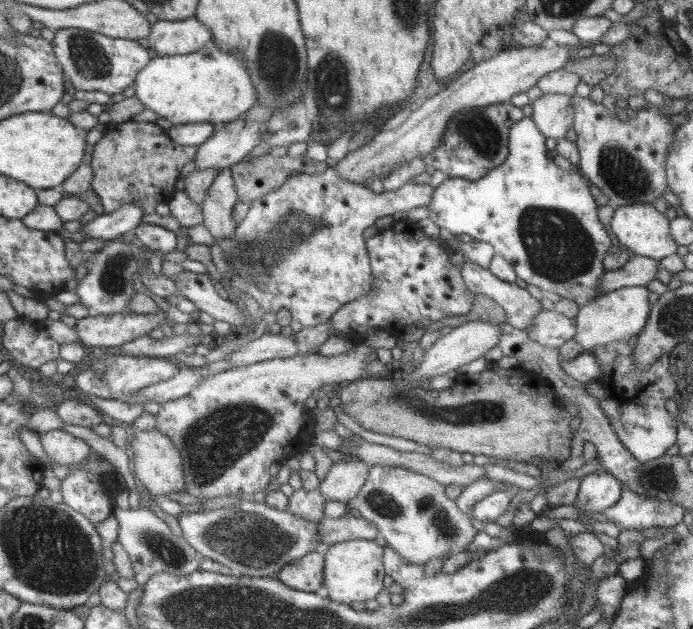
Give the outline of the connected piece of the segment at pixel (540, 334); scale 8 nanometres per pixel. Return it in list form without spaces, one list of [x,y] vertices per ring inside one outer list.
[[[542,309],[533,318],[531,328],[525,332],[531,340],[545,348],[558,350],[562,343],[576,333],[576,320],[567,318],[553,309]]]

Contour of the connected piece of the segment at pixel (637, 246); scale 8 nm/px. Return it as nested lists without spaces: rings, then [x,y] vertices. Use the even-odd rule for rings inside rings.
[[[633,204],[618,206],[611,218],[611,232],[617,237],[619,243],[627,247],[638,256],[660,261],[676,254],[677,244],[673,241],[669,231],[669,220],[655,210],[652,204]]]

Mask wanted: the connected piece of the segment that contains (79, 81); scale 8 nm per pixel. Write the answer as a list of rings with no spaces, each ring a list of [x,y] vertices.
[[[67,28],[54,34],[53,43],[57,58],[63,67],[66,78],[76,90],[98,90],[110,94],[119,94],[135,86],[140,72],[153,60],[154,52],[143,48],[139,42],[124,38],[111,38],[91,30]]]

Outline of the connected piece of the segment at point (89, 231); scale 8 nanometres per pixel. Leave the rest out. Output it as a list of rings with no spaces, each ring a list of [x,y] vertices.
[[[138,204],[123,205],[113,214],[103,213],[83,228],[83,233],[90,239],[102,239],[104,242],[119,239],[133,233],[141,224],[145,211]]]

